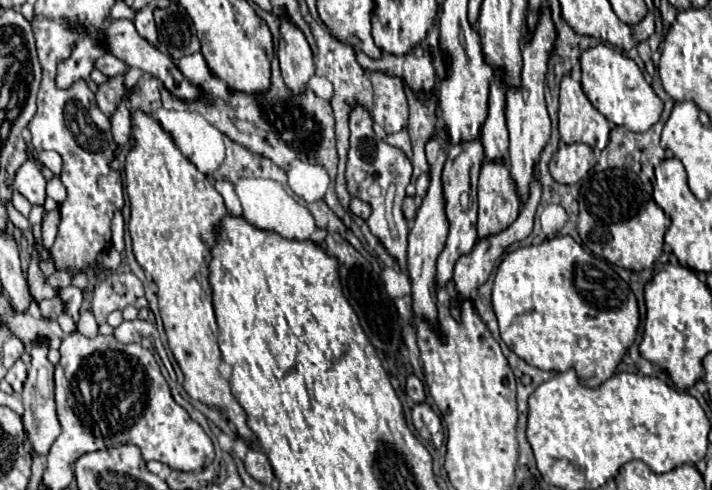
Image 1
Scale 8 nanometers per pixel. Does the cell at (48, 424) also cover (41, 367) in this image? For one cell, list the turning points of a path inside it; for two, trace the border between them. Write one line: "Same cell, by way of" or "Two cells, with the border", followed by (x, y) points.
Same cell, by way of (37, 396)

